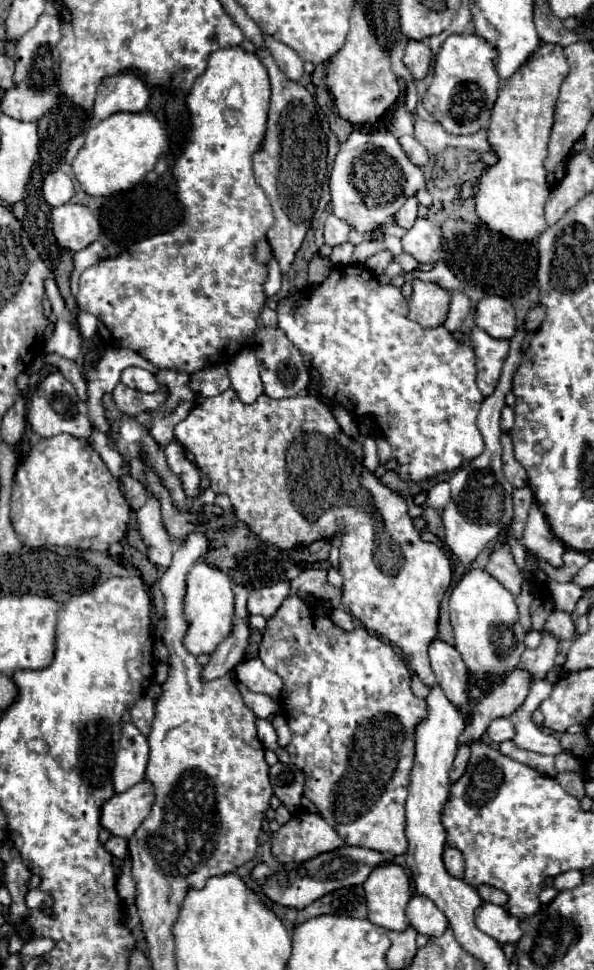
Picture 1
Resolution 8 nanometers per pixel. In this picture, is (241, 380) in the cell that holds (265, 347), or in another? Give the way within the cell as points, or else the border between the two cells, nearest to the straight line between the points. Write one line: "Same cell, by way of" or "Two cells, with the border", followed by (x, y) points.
Two cells, with the border (252, 346), (255, 349), (256, 359), (258, 360), (260, 377), (264, 388), (264, 394)

